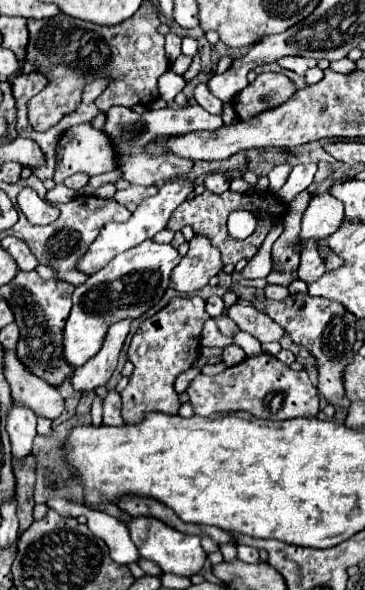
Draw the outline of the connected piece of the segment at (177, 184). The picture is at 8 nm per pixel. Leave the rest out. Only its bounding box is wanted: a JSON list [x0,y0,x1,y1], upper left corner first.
[78,180,194,274]

